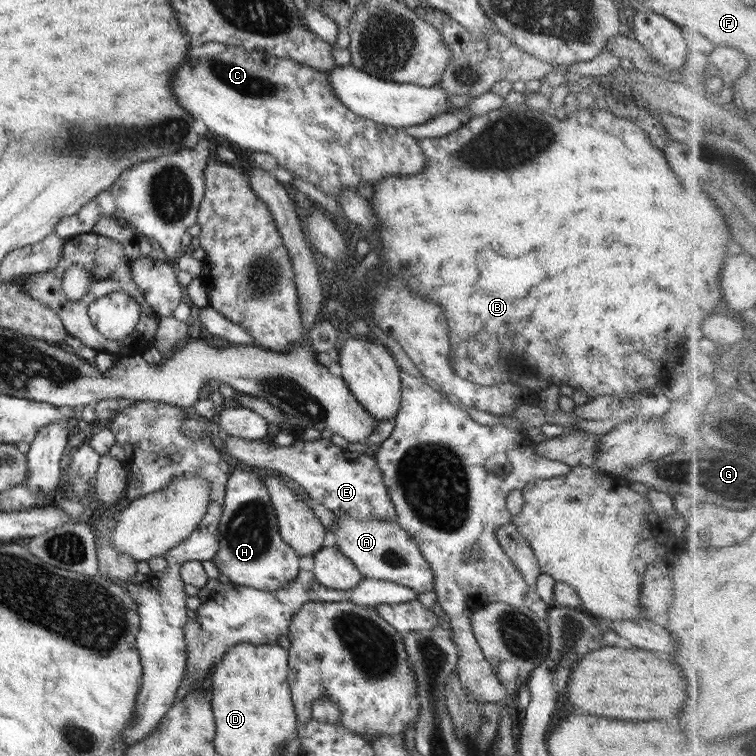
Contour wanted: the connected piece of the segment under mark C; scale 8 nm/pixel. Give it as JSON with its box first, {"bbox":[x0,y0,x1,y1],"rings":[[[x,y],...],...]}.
{"bbox":[172,42,426,199],"rings":[[[207,42],[190,50],[190,62],[178,70],[172,86],[178,103],[194,120],[202,120],[206,124],[208,135],[222,136],[232,145],[246,150],[271,154],[294,176],[294,185],[299,177],[300,184],[314,184],[335,199],[342,190],[358,192],[358,186],[364,182],[374,185],[388,176],[412,176],[426,168],[426,155],[418,145],[418,139],[408,135],[404,129],[350,112],[336,97],[328,73],[298,64],[294,59],[278,58],[260,50],[250,53],[238,46]]]}

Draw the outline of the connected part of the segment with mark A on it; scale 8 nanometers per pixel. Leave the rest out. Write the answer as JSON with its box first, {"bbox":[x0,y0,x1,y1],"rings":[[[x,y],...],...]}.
{"bbox":[331,514,434,594],"rings":[[[334,514],[334,517],[336,517],[335,526],[331,527],[331,532],[335,533],[334,546],[350,558],[363,578],[390,581],[411,588],[418,594],[433,590],[434,574],[430,569],[430,563],[422,556],[418,543],[399,526],[398,522],[386,522],[378,518],[350,518],[346,514]]]}

